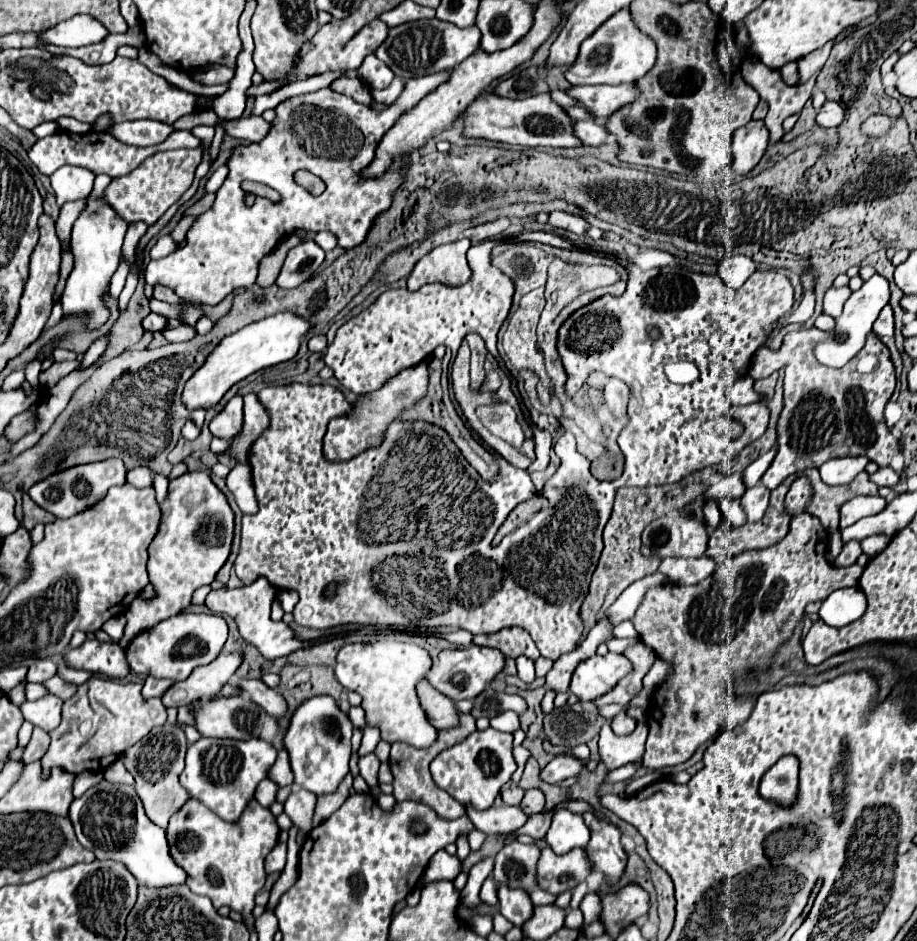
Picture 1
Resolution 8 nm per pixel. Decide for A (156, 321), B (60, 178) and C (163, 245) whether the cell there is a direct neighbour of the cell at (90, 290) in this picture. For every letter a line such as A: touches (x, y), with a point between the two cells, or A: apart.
A: apart
B: touches (92, 186)
C: apart

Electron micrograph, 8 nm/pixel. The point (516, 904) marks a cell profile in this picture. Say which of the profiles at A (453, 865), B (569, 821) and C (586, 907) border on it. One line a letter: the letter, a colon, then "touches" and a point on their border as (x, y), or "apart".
A: apart
B: apart
C: apart

